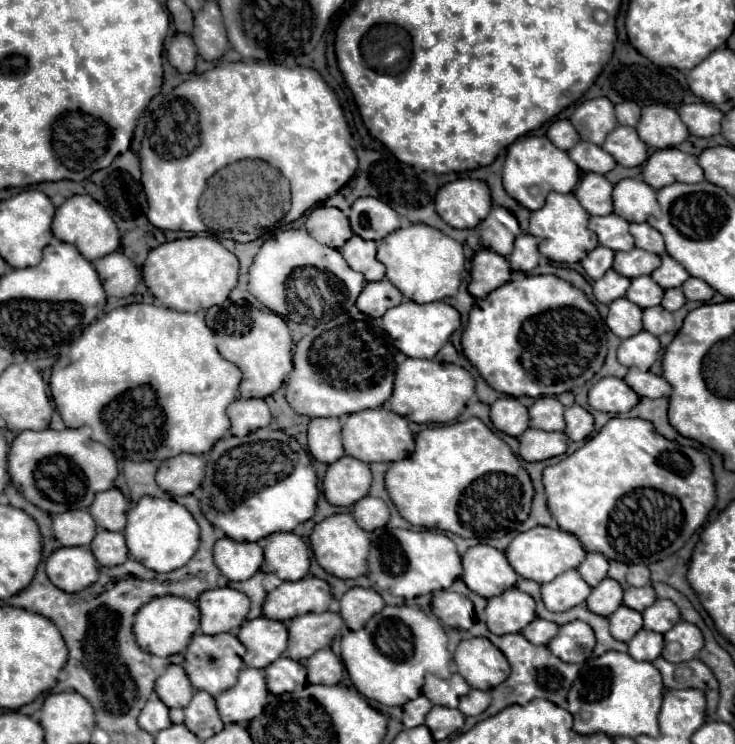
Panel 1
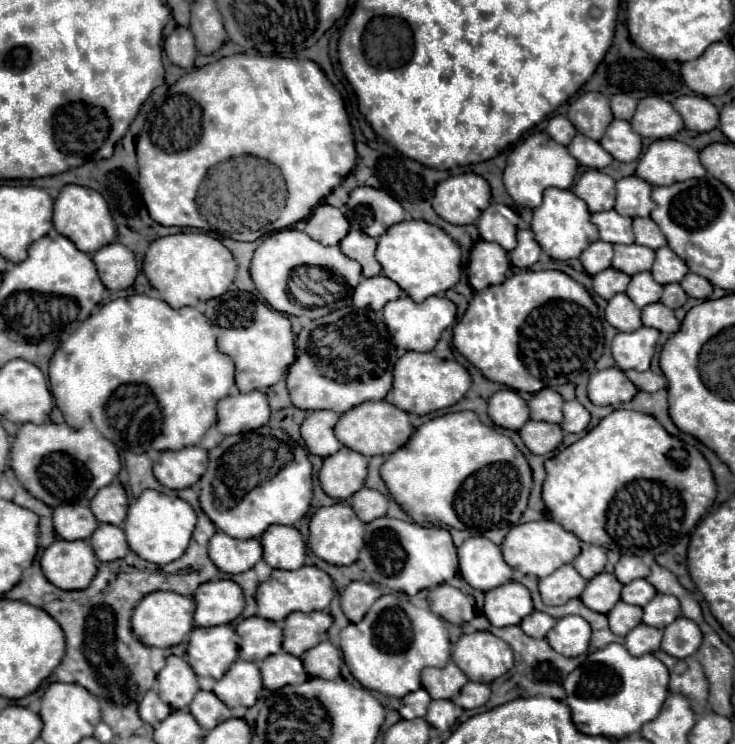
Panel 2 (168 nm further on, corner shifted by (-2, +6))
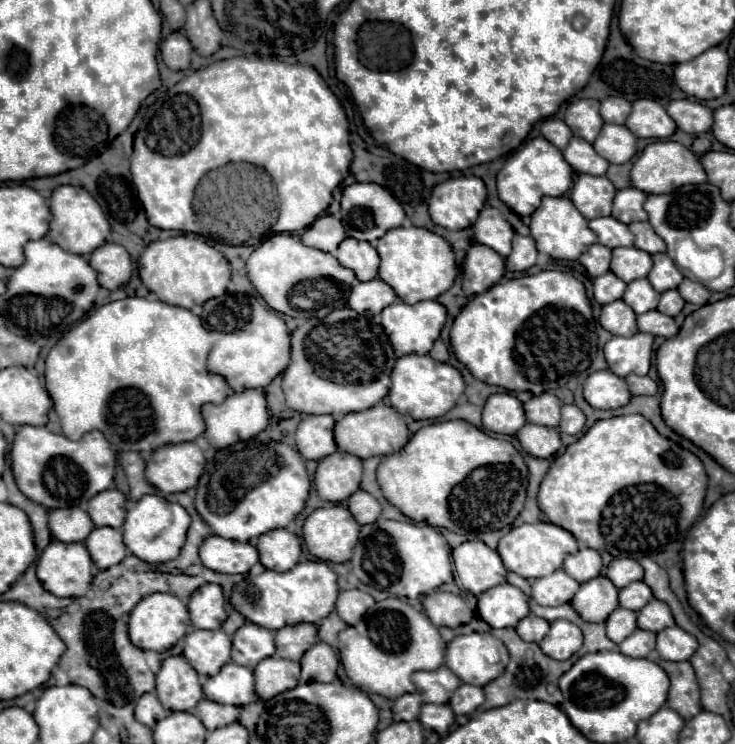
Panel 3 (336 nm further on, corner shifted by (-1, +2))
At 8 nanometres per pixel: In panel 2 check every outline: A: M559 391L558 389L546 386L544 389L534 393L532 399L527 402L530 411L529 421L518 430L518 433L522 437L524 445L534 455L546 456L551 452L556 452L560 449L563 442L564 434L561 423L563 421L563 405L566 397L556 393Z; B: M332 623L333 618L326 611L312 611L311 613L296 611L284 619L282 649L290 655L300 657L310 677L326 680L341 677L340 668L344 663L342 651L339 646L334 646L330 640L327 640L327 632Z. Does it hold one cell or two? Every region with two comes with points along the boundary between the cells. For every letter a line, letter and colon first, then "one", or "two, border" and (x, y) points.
A: two, border (529, 420), (545, 422), (560, 424)
B: two, border (326, 640), (311, 646), (299, 656)

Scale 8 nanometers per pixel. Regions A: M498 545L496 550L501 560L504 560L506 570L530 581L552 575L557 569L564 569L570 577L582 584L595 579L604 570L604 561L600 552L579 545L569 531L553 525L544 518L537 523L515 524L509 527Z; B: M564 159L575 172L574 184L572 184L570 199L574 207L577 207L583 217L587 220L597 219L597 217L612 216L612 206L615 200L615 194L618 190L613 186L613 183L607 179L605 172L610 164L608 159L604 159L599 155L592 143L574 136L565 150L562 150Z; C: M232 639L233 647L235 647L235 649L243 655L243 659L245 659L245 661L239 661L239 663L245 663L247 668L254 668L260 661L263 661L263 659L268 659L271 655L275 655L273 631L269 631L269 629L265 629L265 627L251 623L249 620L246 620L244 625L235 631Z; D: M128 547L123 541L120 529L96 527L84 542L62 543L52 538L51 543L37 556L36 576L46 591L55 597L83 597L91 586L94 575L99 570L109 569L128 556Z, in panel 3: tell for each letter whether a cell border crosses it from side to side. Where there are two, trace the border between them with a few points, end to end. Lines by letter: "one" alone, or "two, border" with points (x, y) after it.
A: two, border (579, 545), (576, 552), (570, 554), (564, 560), (562, 568)
B: two, border (575, 175), (578, 173), (588, 173), (603, 176)
C: one
D: two, border (84, 542), (83, 544), (95, 569)

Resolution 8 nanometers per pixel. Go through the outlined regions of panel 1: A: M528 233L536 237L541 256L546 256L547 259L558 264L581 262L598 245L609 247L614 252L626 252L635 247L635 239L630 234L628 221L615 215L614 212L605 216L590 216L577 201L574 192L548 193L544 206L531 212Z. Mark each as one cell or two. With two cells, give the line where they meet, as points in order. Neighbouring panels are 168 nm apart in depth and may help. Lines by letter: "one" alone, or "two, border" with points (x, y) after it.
A: two, border (590, 216), (587, 226), (596, 235), (599, 244)

